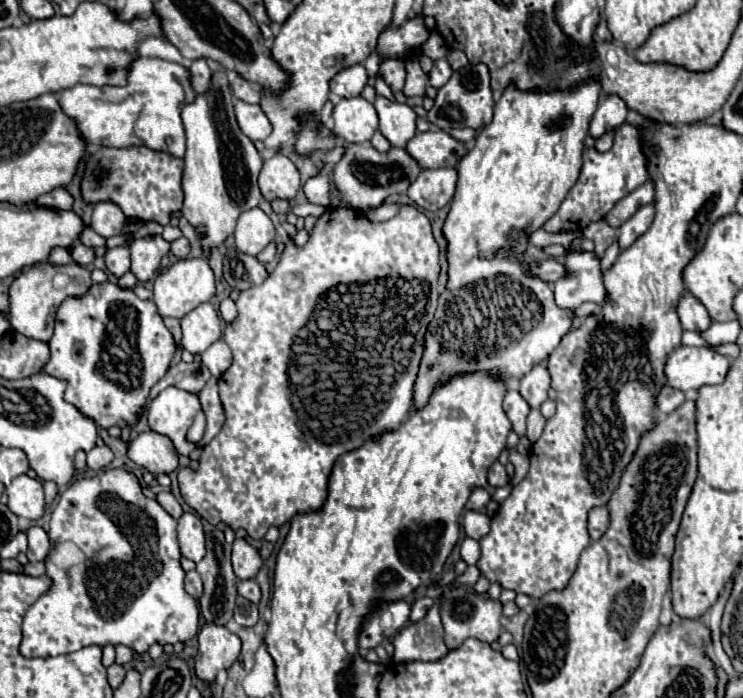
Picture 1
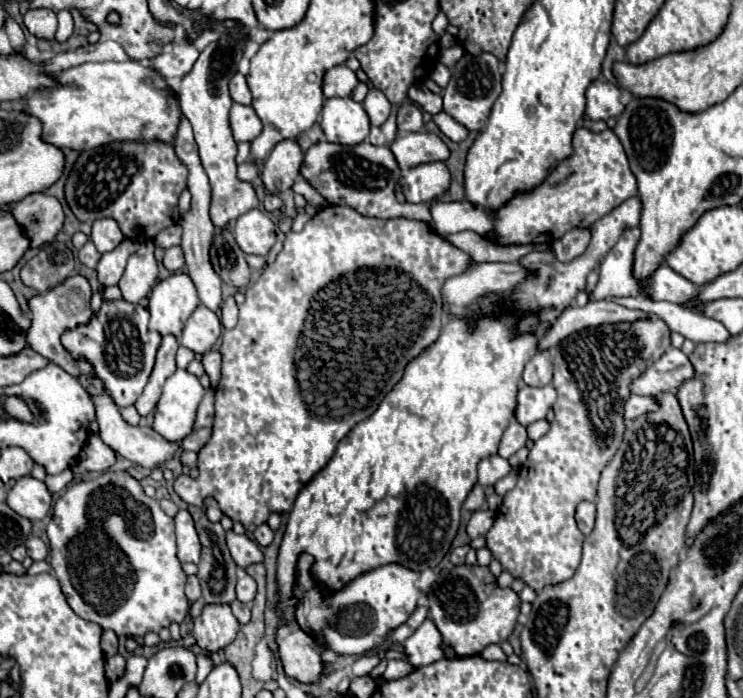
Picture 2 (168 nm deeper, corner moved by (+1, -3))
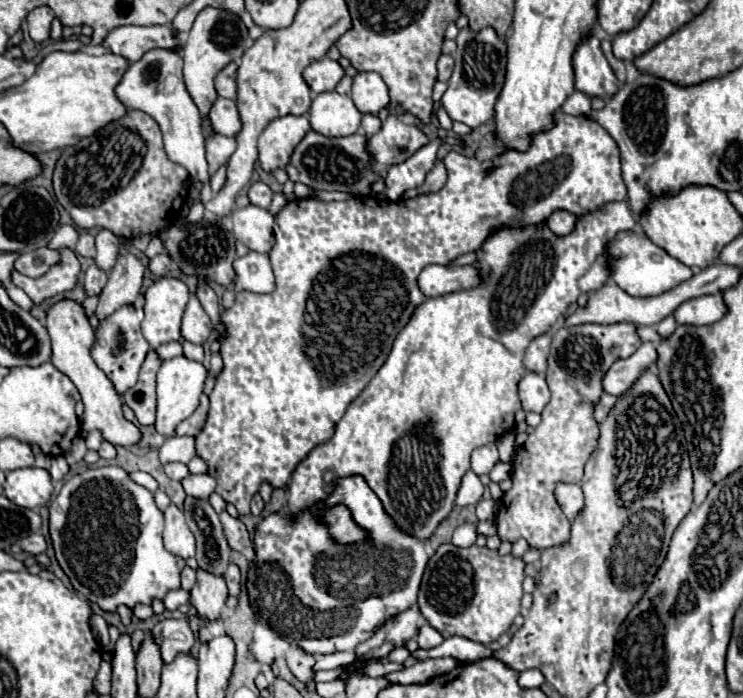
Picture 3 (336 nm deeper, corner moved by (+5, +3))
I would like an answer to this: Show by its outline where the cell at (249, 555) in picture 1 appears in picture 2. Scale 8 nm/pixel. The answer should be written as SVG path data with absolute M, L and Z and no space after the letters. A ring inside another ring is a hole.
M230 530L230 532L226 532L226 544L230 548L230 554L232 554L234 562L240 568L246 568L250 564L256 564L256 562L264 560L258 544L254 540L250 540L246 534L236 534L236 532Z

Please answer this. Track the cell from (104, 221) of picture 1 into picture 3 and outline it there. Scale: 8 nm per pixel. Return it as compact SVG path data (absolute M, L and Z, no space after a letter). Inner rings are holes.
M106 228L100 230L100 232L96 234L96 250L98 250L98 254L96 254L94 262L108 272L108 270L116 264L118 246L120 246L118 236L116 236L112 230L106 230Z

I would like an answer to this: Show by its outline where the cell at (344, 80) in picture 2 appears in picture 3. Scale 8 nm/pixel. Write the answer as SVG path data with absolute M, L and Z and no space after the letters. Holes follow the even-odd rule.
M324 58L324 60L318 60L316 64L310 64L306 70L304 70L304 80L308 82L310 90L314 94L320 94L320 92L328 92L328 90L334 90L336 84L344 78L344 68L330 60L330 58Z

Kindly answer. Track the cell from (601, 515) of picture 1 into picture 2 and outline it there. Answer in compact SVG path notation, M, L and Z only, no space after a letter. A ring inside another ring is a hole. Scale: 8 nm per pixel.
M580 502L576 506L576 524L582 534L590 534L596 520L596 506L592 502Z

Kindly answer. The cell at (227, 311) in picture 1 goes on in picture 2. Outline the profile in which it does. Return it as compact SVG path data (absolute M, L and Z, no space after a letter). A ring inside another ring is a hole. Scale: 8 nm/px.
M230 296L230 298L226 298L224 302L222 302L222 324L224 324L224 328L234 328L236 326L236 320L238 320L238 306L236 306L236 302L234 302L234 298Z

